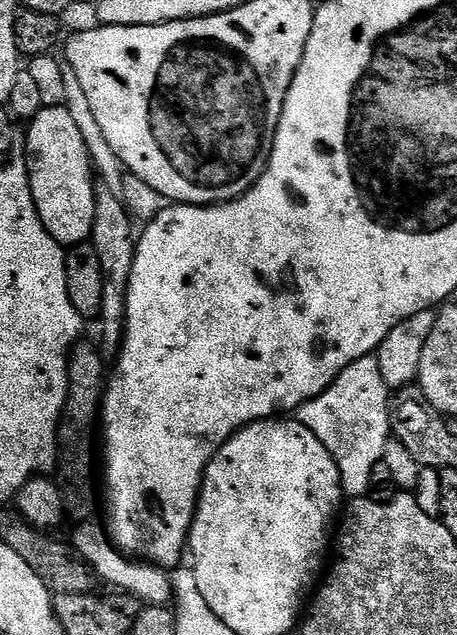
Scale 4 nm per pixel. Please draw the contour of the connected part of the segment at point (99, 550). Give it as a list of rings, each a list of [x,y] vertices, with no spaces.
[[[81,520],[74,526],[74,538],[71,538],[72,546],[81,553],[82,557],[96,571],[99,582],[114,585],[121,592],[128,592],[139,597],[143,602],[151,603],[153,606],[163,606],[169,604],[174,597],[172,592],[172,582],[169,572],[157,564],[148,561],[141,561],[132,557],[127,557],[112,542],[110,534],[95,520]]]

